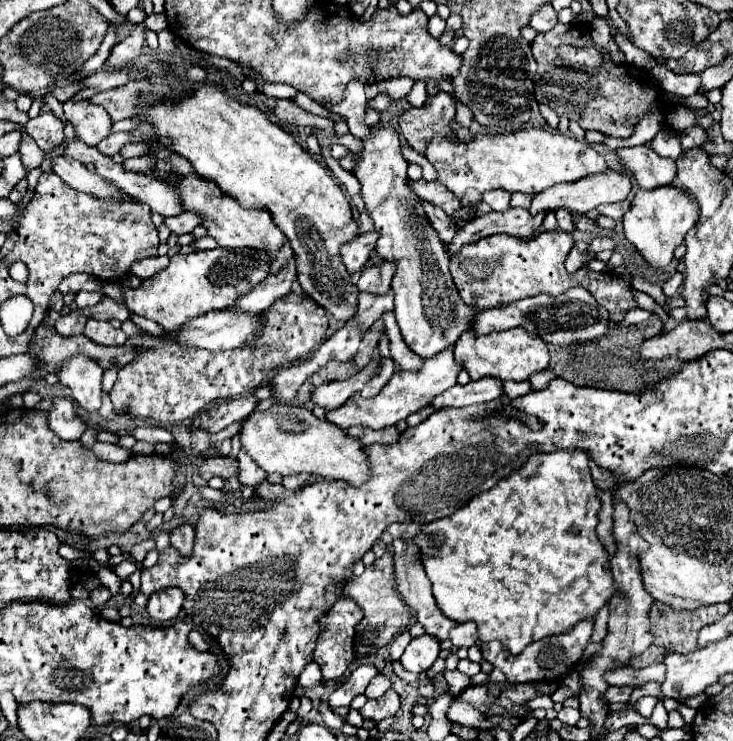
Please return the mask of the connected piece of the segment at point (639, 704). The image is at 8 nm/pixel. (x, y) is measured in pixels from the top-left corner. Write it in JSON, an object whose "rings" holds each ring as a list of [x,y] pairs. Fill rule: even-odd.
{"rings":[[[642,697],[642,699],[638,699],[636,703],[634,703],[634,711],[636,713],[642,713],[642,717],[650,717],[652,715],[652,709],[654,709],[654,705],[658,703],[658,699],[656,697]]]}

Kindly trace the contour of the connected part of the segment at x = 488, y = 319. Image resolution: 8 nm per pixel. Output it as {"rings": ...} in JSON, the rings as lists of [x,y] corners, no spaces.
{"rings":[[[572,287],[558,297],[536,295],[530,299],[516,301],[510,307],[480,311],[476,323],[472,325],[472,329],[476,329],[478,335],[486,335],[492,331],[506,331],[514,327],[524,327],[530,333],[538,333],[548,345],[586,343],[586,341],[600,339],[608,333],[608,313],[606,309],[602,309],[602,305],[594,301],[594,297],[586,289]]]}

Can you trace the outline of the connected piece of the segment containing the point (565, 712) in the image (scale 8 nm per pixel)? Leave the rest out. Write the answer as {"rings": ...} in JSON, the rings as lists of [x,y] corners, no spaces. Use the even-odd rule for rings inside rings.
{"rings":[[[562,707],[562,709],[558,711],[558,719],[560,719],[564,725],[576,725],[578,719],[580,719],[580,713],[578,713],[578,709]]]}

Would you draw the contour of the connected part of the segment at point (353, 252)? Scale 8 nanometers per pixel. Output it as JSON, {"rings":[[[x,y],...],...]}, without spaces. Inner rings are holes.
{"rings":[[[370,231],[370,233],[362,233],[358,235],[354,241],[346,243],[340,251],[342,259],[344,259],[344,265],[348,269],[348,273],[356,273],[360,271],[360,267],[368,261],[368,255],[370,251],[374,249],[376,245],[376,233]]]}

